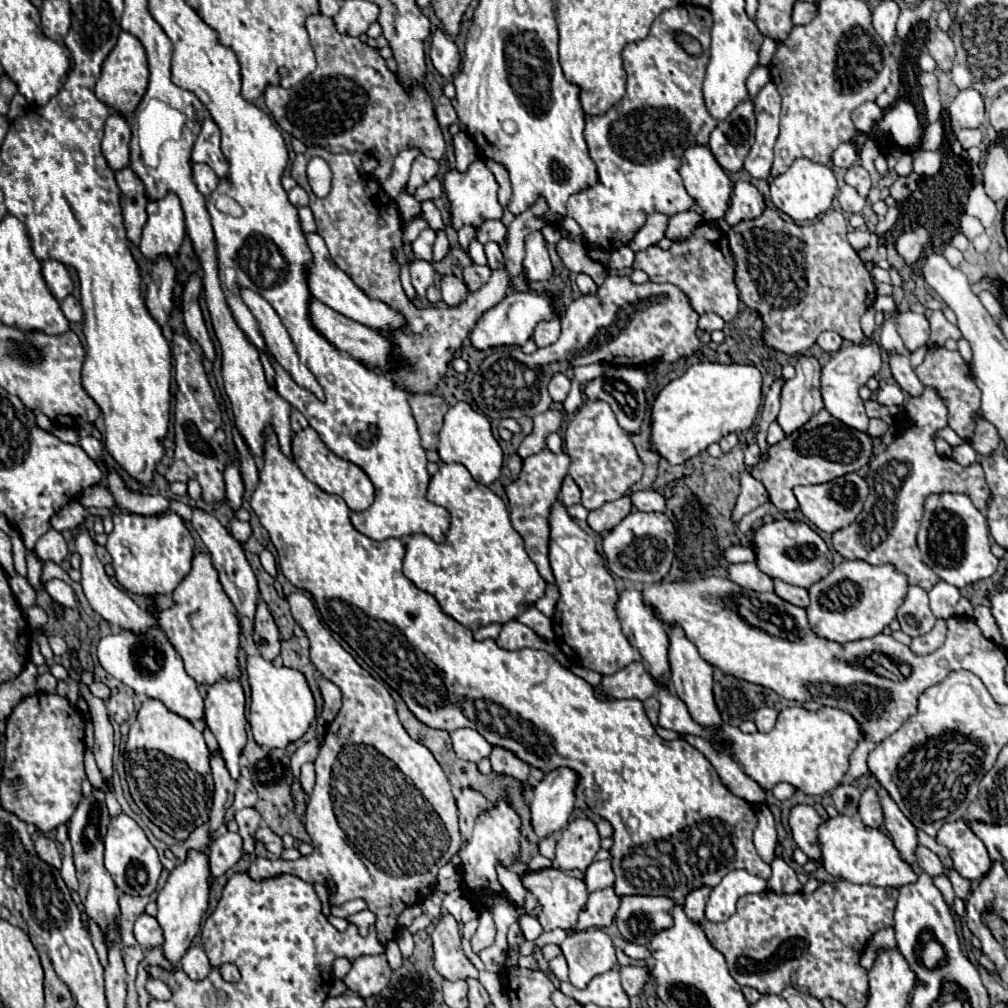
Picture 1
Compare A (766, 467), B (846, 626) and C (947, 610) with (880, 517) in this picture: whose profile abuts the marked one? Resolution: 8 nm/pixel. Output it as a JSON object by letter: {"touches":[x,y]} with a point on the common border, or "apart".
{"A":{"touches":[869,459]},"B":{"touches":[882,564]},"C":{"touches":[934,585]}}

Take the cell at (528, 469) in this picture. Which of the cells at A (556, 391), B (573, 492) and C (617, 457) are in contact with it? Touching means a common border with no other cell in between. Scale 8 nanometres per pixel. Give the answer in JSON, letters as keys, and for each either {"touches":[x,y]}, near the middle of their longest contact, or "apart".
{"A":"apart","B":{"touches":[561,486]},"C":{"touches":[569,460]}}

